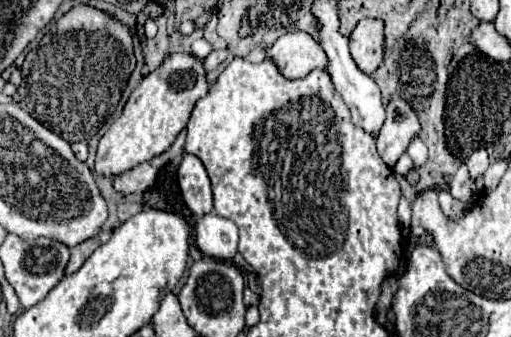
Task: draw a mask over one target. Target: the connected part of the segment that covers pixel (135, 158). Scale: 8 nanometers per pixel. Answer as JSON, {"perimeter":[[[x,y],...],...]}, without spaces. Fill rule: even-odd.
{"perimeter":[[[189,54],[167,56],[163,64],[149,72],[133,90],[121,116],[101,136],[95,158],[95,172],[113,180],[123,172],[163,154],[173,144],[175,136],[187,126],[197,100],[207,94],[207,88],[209,86],[201,60]]]}

